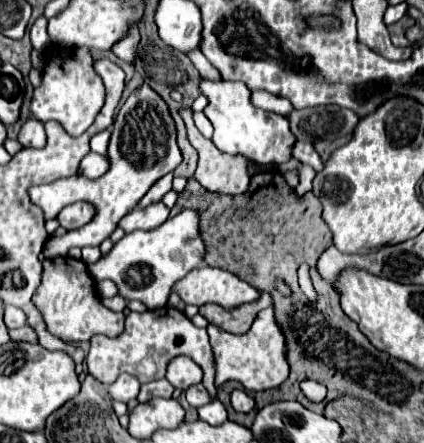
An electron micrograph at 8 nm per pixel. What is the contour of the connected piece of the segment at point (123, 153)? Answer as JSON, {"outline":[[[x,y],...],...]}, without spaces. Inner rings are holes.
{"outline":[[[141,84],[139,88],[135,88],[131,92],[131,96],[125,100],[125,104],[121,106],[121,110],[113,122],[107,158],[111,162],[111,168],[109,168],[109,174],[105,174],[105,178],[87,180],[87,178],[81,178],[75,174],[65,180],[55,180],[51,184],[33,186],[31,202],[37,204],[45,212],[47,220],[57,216],[61,208],[65,208],[73,202],[79,202],[79,200],[87,200],[87,202],[95,204],[95,210],[97,210],[95,218],[89,224],[85,224],[77,230],[69,230],[63,236],[51,238],[51,242],[47,242],[43,248],[45,258],[65,256],[69,252],[69,248],[73,248],[73,246],[77,246],[77,248],[99,246],[117,228],[119,220],[123,216],[127,216],[139,204],[139,200],[147,194],[147,190],[161,176],[165,176],[167,172],[173,172],[177,168],[177,164],[183,160],[181,150],[177,146],[175,120],[171,118],[169,106],[149,84]]]}

